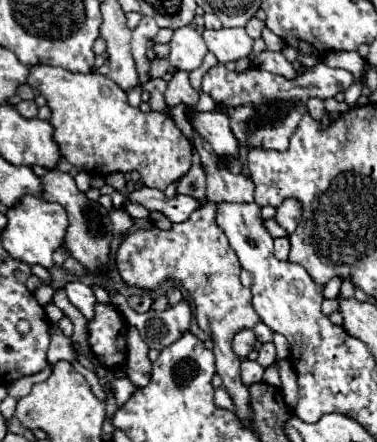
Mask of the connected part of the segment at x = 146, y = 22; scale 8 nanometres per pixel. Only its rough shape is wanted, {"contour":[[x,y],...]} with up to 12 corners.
{"contour":[[142,16],[132,30],[132,54],[142,80],[148,78],[146,42],[158,32],[152,18]]}

